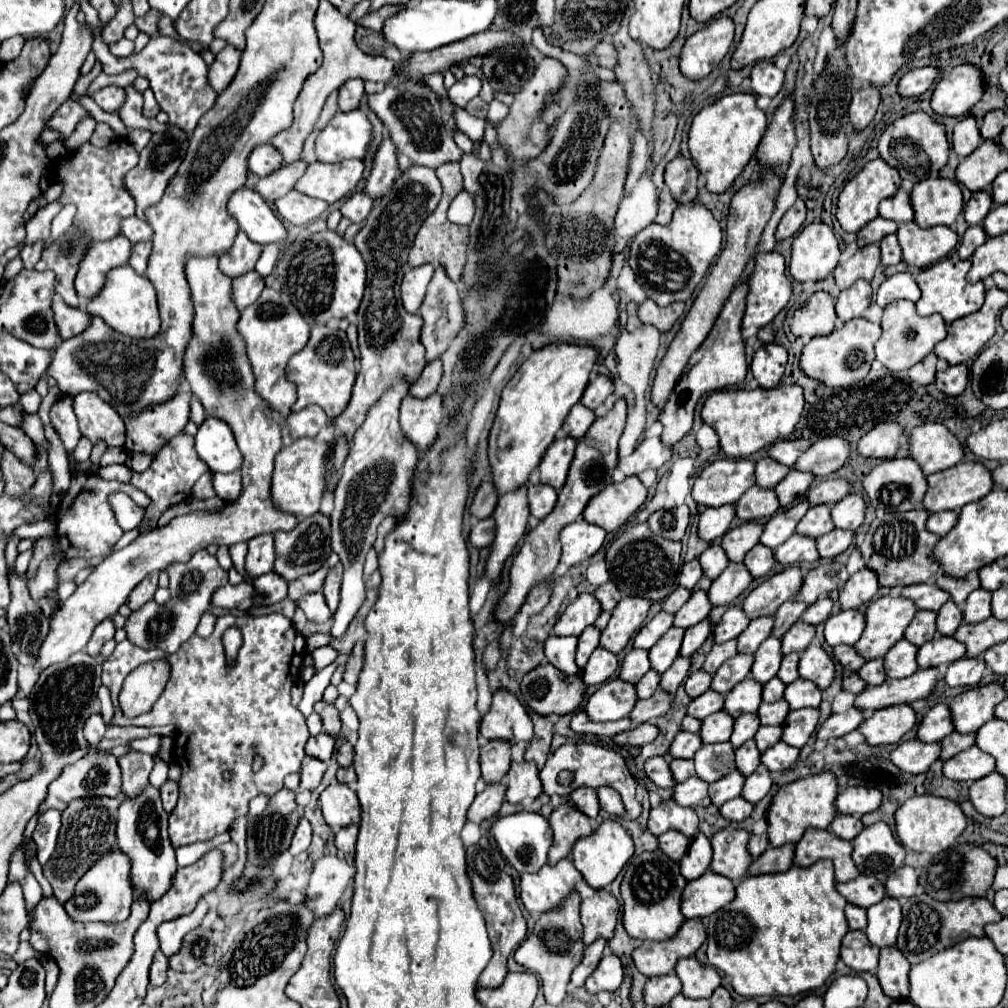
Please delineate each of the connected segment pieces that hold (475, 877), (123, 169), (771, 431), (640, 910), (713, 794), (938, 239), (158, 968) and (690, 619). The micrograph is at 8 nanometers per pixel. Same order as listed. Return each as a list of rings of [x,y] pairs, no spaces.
[[[480,838],[478,844],[474,844],[466,850],[466,858],[468,858],[468,876],[470,876],[472,886],[474,886],[474,898],[484,914],[490,942],[494,946],[494,956],[492,956],[490,964],[482,970],[478,986],[496,988],[502,984],[504,976],[508,974],[506,960],[508,960],[510,952],[516,950],[522,944],[522,940],[526,938],[526,920],[524,920],[520,906],[518,906],[518,900],[516,900],[514,882],[512,882],[510,874],[506,872],[506,860],[504,860],[502,852],[498,852],[498,846],[494,844],[494,840]]]
[[[114,140],[108,148],[96,148],[92,144],[82,144],[76,154],[62,156],[54,162],[52,172],[58,180],[64,182],[64,194],[60,196],[62,204],[76,204],[76,226],[84,230],[92,240],[112,240],[120,234],[120,222],[126,216],[134,214],[134,198],[126,192],[122,184],[126,172],[138,164],[138,152],[126,140]]]
[[[796,384],[776,386],[772,390],[732,388],[732,390],[712,392],[706,398],[700,416],[720,436],[720,446],[724,454],[730,458],[740,458],[754,454],[778,440],[788,438],[794,432],[796,422],[800,420],[802,408],[804,408],[804,396],[802,388]]]
[[[644,852],[640,856],[630,858],[626,864],[624,880],[620,886],[622,900],[624,900],[624,914],[622,924],[626,932],[636,940],[668,940],[672,938],[680,926],[684,924],[684,916],[680,912],[682,890],[686,886],[684,876],[680,874],[678,862],[670,860],[662,852]]]
[[[734,770],[732,774],[720,778],[718,782],[712,782],[712,784],[708,786],[712,804],[714,804],[714,806],[722,806],[726,800],[740,796],[742,786],[744,786],[744,776],[742,776],[738,770]]]
[[[916,222],[900,224],[898,242],[902,246],[904,262],[910,266],[926,268],[946,258],[948,252],[958,244],[958,236],[948,226],[934,228],[918,228]]]
[[[158,950],[154,954],[154,962],[150,966],[150,984],[162,986],[164,980],[166,980],[166,972],[168,972],[168,958]]]
[[[702,590],[692,592],[692,596],[688,598],[688,602],[676,612],[676,616],[674,616],[674,626],[686,630],[686,628],[702,622],[702,620],[708,616],[710,608],[712,608],[712,606],[710,606],[710,602],[708,602],[708,598],[706,598],[706,592],[702,592]]]

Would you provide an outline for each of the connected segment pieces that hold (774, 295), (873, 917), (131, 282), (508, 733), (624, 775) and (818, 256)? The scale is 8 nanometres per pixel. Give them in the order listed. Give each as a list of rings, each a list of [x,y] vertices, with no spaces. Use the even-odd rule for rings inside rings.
[[[758,252],[754,256],[754,276],[746,298],[746,316],[742,326],[766,326],[788,304],[792,284],[786,276],[784,256],[780,252]]]
[[[886,896],[884,900],[880,900],[878,904],[868,908],[866,936],[878,948],[894,946],[900,922],[902,922],[902,906],[900,906],[900,902],[896,898]]]
[[[130,266],[110,270],[102,292],[88,302],[86,310],[92,316],[100,316],[116,332],[130,336],[130,338],[154,338],[160,332],[156,290],[146,276],[136,274]]]
[[[506,690],[492,696],[492,708],[480,722],[480,734],[486,740],[504,740],[508,744],[530,742],[534,736],[532,720],[518,698]]]
[[[582,742],[580,744],[562,744],[548,758],[546,766],[540,772],[540,780],[542,780],[544,794],[548,794],[548,796],[552,796],[552,794],[568,796],[570,792],[574,792],[580,786],[612,786],[622,796],[626,814],[632,820],[636,820],[640,816],[640,812],[642,812],[640,802],[634,798],[636,780],[632,778],[624,758],[618,752],[606,750],[602,746],[596,746],[596,744],[582,744]]]
[[[812,222],[792,242],[790,274],[800,280],[822,280],[838,266],[840,248],[832,228],[824,222]]]

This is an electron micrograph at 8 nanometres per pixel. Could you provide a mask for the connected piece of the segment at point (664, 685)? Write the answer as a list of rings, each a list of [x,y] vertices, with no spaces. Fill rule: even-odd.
[[[676,658],[674,664],[662,674],[660,688],[674,694],[678,690],[678,686],[684,682],[688,668],[690,668],[690,658]]]

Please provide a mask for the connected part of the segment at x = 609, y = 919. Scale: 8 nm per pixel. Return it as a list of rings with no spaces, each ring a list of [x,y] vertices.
[[[596,890],[596,894],[588,900],[582,900],[580,916],[582,916],[582,942],[588,946],[598,938],[610,940],[614,938],[614,928],[618,922],[618,902],[606,890]]]

